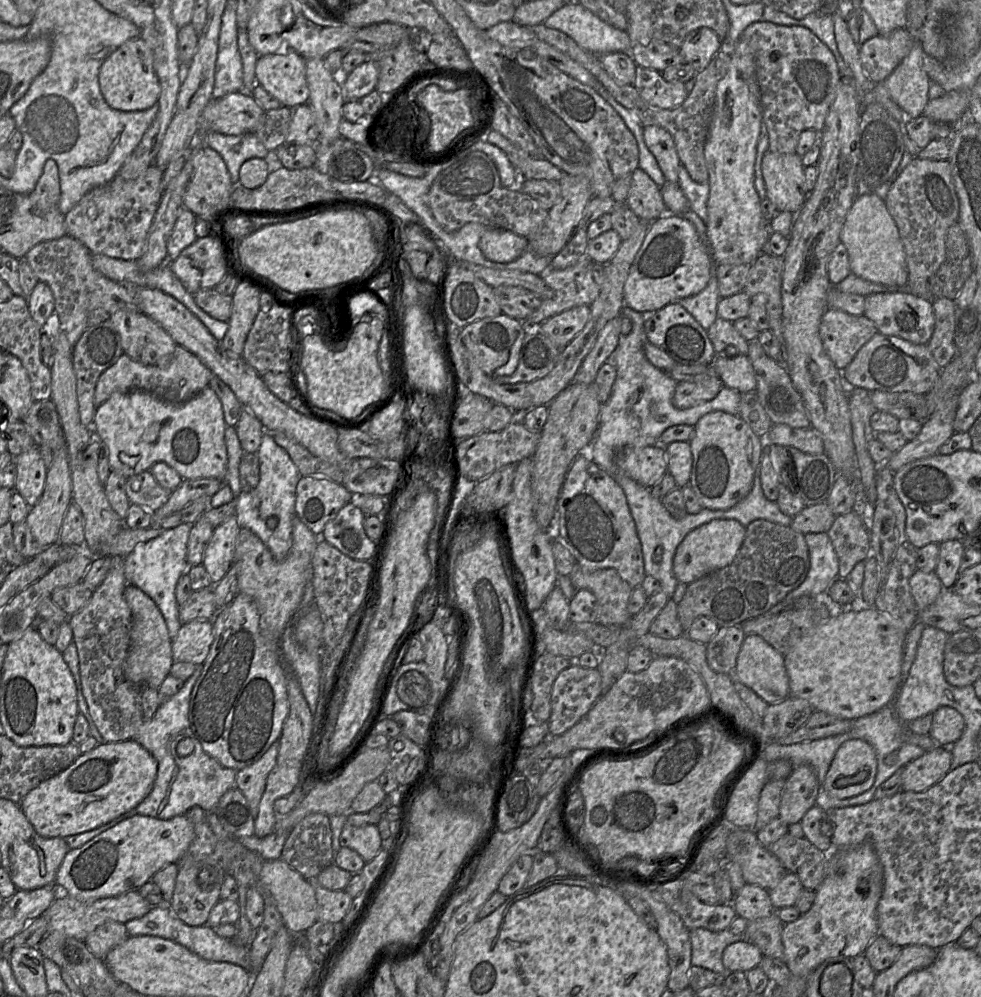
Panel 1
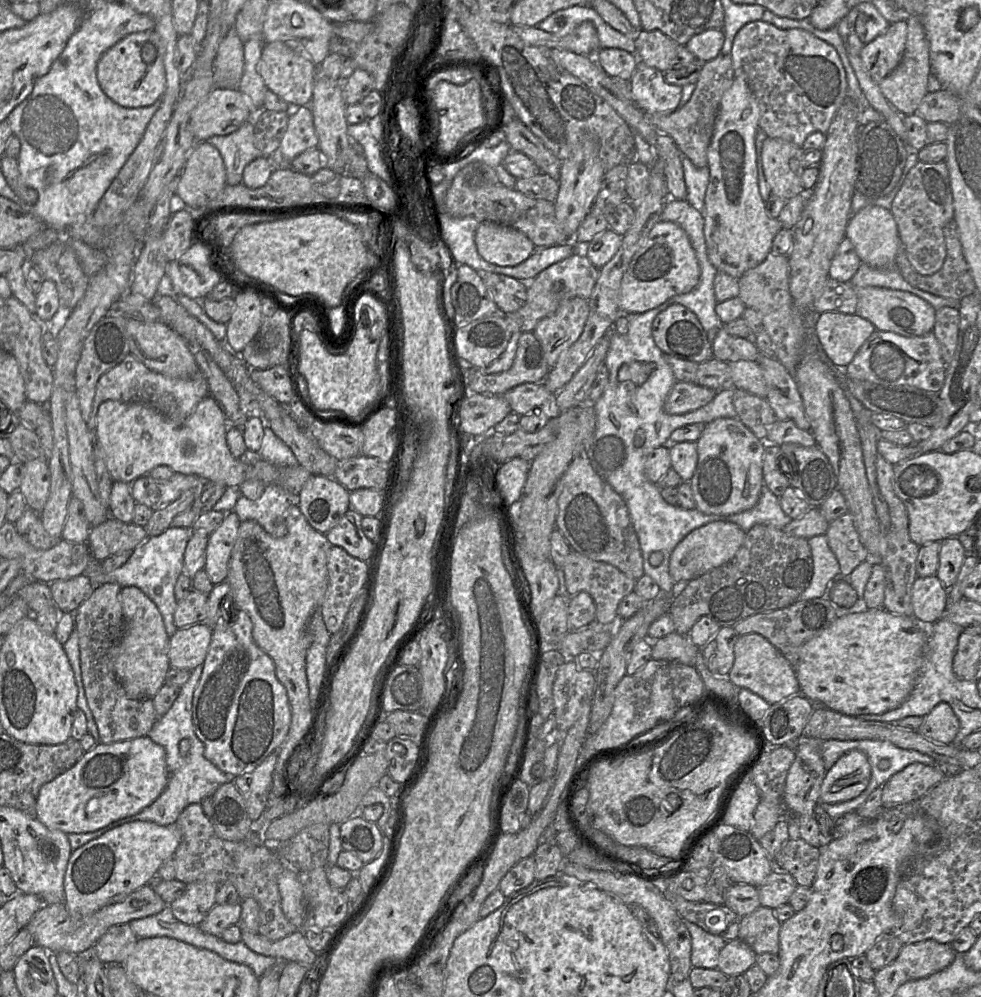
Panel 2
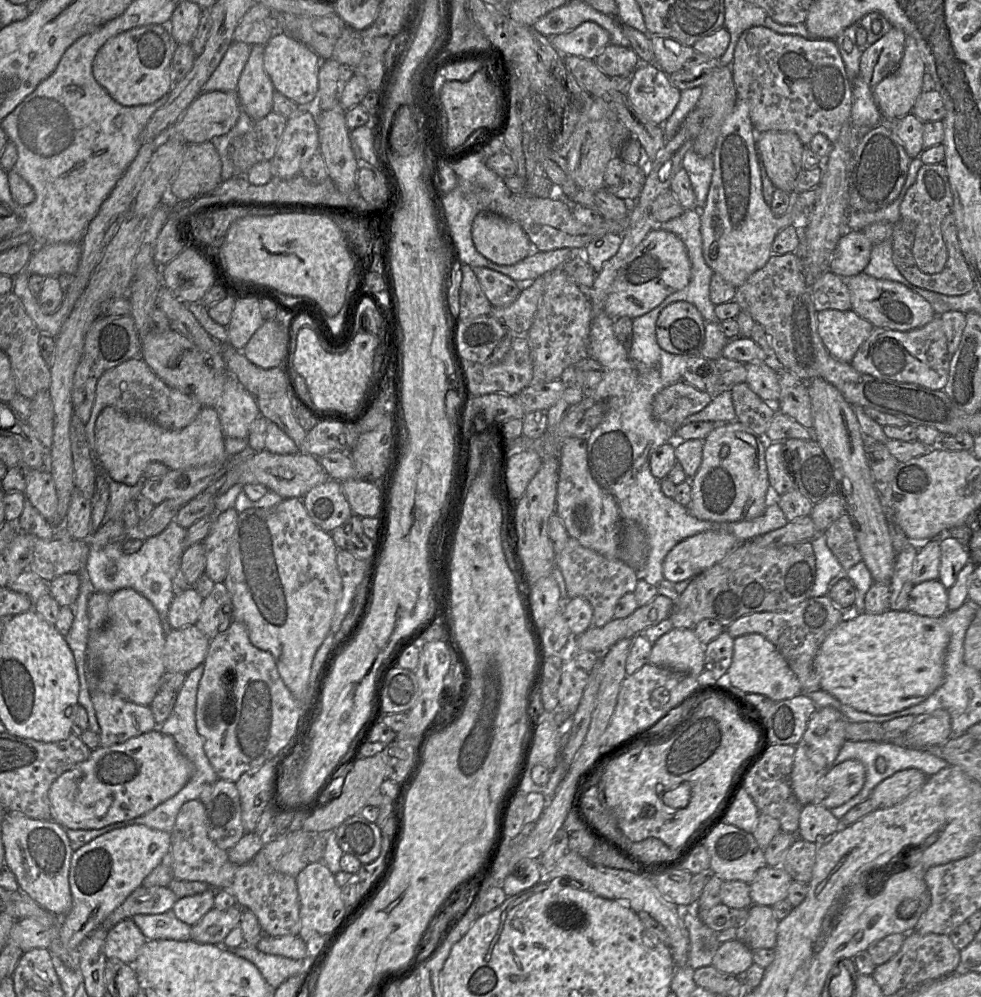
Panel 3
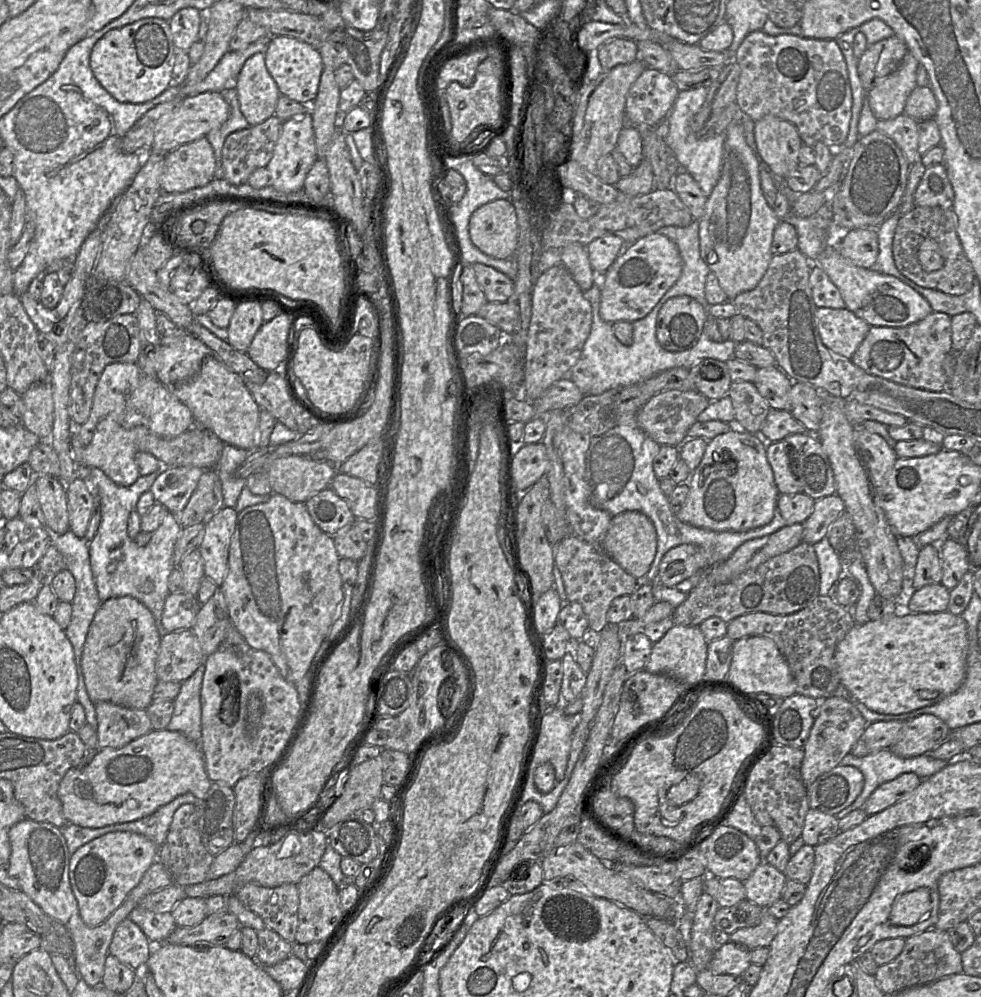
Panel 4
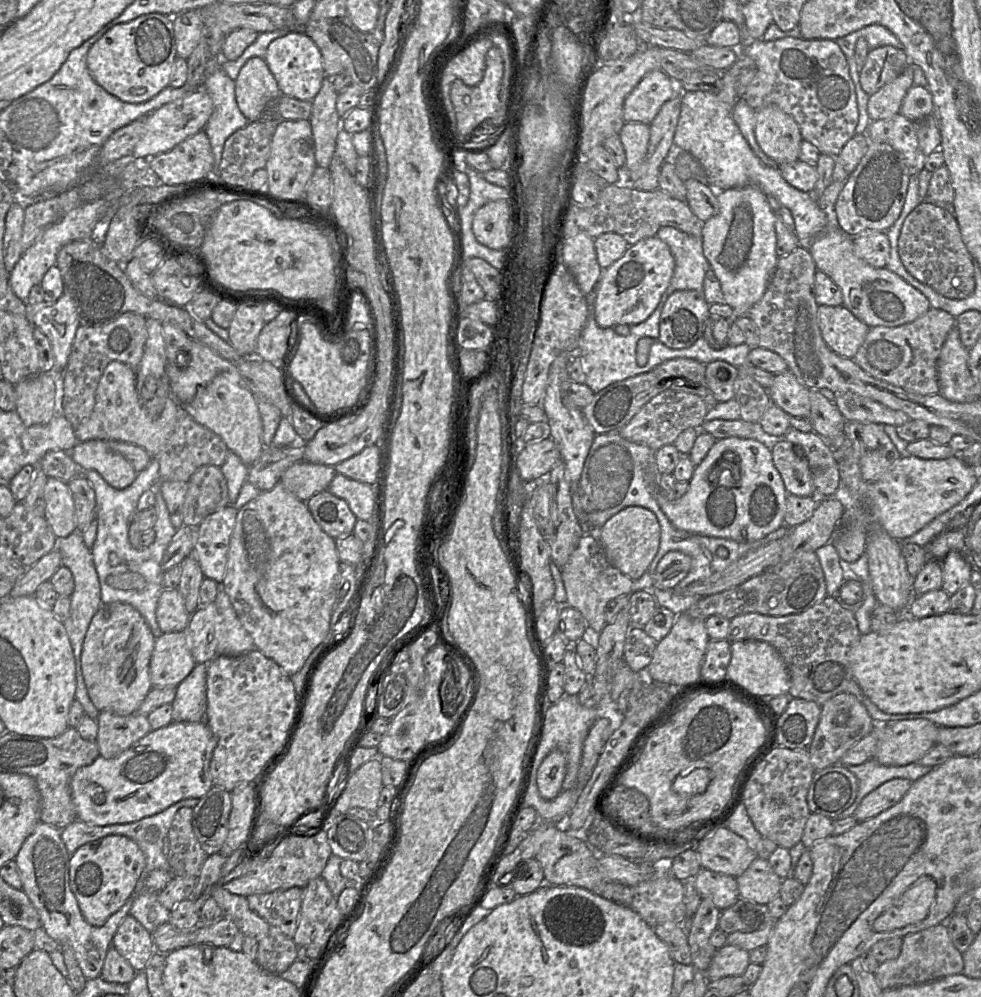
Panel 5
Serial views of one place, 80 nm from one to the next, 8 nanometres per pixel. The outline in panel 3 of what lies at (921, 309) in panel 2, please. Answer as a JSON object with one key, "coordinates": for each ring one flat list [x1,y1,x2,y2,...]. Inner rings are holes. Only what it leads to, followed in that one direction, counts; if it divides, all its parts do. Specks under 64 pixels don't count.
{"coordinates":[[864,272,843,280,850,292,852,310,874,327,910,331,928,324,936,316,928,301,901,283,876,279]]}

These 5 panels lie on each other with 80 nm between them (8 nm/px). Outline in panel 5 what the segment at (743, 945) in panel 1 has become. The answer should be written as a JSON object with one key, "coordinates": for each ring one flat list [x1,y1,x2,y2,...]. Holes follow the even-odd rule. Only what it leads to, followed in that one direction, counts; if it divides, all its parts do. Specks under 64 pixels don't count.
{"coordinates":[[724,945,716,950,706,972,709,981,729,976,741,976,750,964,748,951,733,945]]}

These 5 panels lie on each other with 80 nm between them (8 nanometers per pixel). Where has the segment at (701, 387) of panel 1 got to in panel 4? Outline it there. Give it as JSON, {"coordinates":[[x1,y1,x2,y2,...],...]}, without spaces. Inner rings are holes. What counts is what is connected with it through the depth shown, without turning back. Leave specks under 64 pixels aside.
{"coordinates":[[667,390,654,395,638,411,637,424,640,429,659,445,680,447,687,438,689,428,710,404,709,399,697,390]]}

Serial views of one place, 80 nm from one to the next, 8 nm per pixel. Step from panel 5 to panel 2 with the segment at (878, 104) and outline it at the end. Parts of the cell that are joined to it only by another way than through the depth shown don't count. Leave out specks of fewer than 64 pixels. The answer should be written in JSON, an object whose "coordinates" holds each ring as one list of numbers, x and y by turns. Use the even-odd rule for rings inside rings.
{"coordinates":[[914,15,909,16,906,23,908,29,903,59,898,67,878,84,883,96,903,116,916,113,919,104,928,93,927,83,931,74,929,44,923,24]]}

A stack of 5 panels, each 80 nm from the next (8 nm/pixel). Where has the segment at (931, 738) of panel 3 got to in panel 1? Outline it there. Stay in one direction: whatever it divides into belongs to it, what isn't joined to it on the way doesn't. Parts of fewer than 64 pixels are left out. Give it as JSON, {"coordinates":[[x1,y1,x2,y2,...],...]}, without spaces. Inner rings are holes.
{"coordinates":[[942,706,933,713,930,737,942,747,952,746,963,734,963,716,950,706]]}

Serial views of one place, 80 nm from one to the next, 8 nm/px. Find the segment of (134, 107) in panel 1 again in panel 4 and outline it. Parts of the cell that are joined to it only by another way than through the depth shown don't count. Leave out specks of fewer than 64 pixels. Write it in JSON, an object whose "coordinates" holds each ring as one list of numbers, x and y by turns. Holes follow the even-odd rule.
{"coordinates":[[144,18,107,32,90,54,91,70,102,87,124,103,145,103,172,84,175,46,169,21]]}

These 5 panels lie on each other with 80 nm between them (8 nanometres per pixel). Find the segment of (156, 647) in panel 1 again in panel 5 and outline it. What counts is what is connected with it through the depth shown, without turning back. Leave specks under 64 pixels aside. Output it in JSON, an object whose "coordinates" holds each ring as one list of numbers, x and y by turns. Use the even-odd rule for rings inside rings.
{"coordinates":[[122,602,101,605,90,622,81,653,84,682,88,695,99,712,110,711,121,716,137,712,152,688,150,659,155,641,146,621,133,606]]}

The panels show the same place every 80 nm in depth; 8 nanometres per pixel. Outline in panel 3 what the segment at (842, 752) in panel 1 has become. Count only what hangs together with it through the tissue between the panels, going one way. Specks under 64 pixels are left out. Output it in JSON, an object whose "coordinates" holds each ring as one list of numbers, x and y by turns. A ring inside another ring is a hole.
{"coordinates":[[847,760,822,777,813,798,813,804,829,810,839,807,856,796,864,786,865,768,857,760]]}

